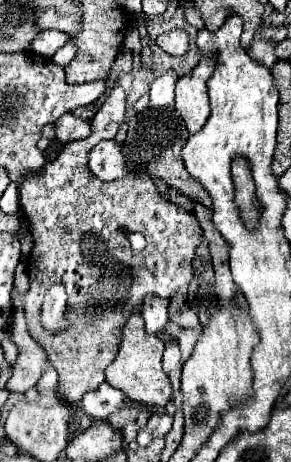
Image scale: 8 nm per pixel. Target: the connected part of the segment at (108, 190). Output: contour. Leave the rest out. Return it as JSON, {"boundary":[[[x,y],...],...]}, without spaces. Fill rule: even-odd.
{"boundary":[[[114,83],[112,93],[106,97],[104,105],[92,119],[92,135],[82,141],[70,141],[54,161],[46,163],[38,173],[24,175],[24,179],[18,183],[20,207],[30,221],[32,237],[34,237],[34,249],[28,261],[30,287],[24,293],[24,305],[22,305],[24,317],[26,317],[28,333],[36,339],[36,343],[42,345],[50,363],[56,367],[60,375],[60,391],[68,403],[80,401],[88,391],[94,391],[104,381],[104,369],[118,355],[122,327],[132,313],[140,311],[142,299],[146,295],[158,295],[170,299],[178,291],[184,291],[188,287],[190,261],[202,239],[202,229],[196,223],[196,217],[184,211],[182,207],[164,201],[149,175],[100,181],[92,175],[92,171],[88,171],[88,159],[86,159],[88,151],[96,143],[100,143],[100,139],[112,139],[118,133],[118,127],[124,121],[124,109],[126,109],[126,93],[120,87],[120,83]],[[126,287],[128,291],[132,291],[132,299],[126,297]],[[66,293],[68,293],[72,323],[66,317]]]}

